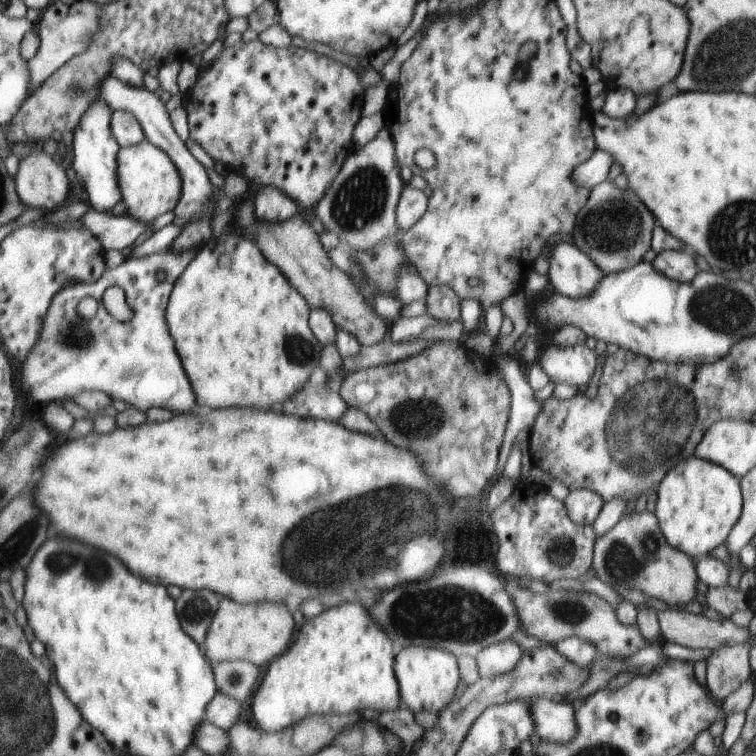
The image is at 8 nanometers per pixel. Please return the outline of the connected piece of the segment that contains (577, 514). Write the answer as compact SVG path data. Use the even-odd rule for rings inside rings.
M574 488L564 501L568 508L569 516L582 524L582 526L594 524L598 514L602 510L604 500L596 492L588 489Z

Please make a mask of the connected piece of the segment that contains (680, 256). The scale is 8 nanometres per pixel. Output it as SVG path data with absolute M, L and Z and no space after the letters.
M667 250L656 255L653 266L679 283L687 283L692 282L699 273L694 258L695 255L689 250Z

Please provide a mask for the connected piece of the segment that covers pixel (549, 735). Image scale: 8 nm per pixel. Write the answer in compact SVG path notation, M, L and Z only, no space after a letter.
M534 697L529 700L533 719L536 723L536 741L572 742L578 734L576 716L572 704L554 702L546 697Z

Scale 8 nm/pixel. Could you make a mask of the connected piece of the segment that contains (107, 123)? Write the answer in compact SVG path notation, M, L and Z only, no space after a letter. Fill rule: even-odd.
M103 97L98 98L90 106L86 116L74 133L73 150L75 159L73 166L78 171L84 190L89 195L89 202L98 212L112 213L112 210L124 200L121 178L118 178L118 154L121 153L121 143L113 130L115 111Z

